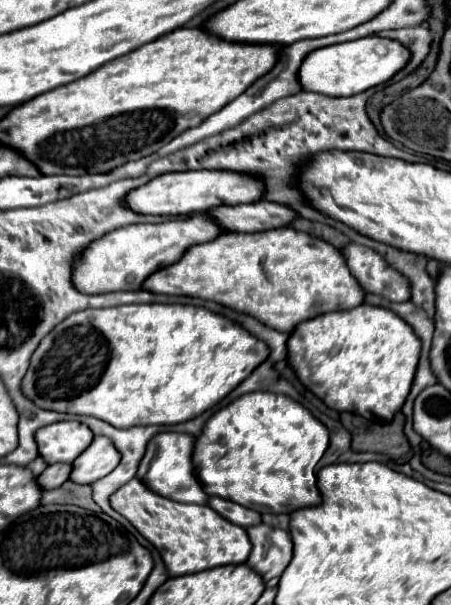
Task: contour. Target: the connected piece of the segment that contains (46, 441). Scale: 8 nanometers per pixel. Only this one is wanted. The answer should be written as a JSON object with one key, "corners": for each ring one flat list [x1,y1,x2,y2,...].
{"corners":[[55,422,35,432,39,454,47,464,71,464,93,440,93,432,81,422]]}

